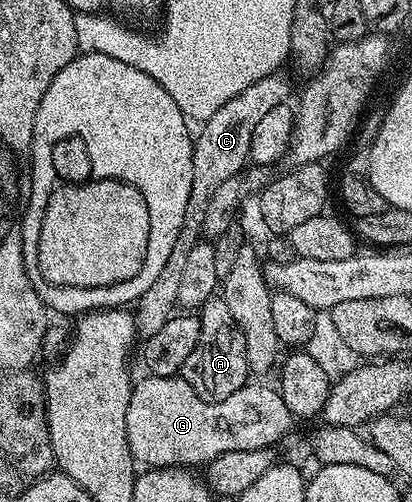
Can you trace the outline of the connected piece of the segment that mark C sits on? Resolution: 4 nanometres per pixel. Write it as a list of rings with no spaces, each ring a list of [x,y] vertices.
[[[283,73],[266,75],[261,81],[253,81],[249,89],[241,89],[233,101],[225,101],[213,117],[209,117],[202,124],[203,127],[194,136],[193,142],[193,189],[189,189],[189,205],[185,205],[185,221],[181,221],[181,233],[177,233],[177,241],[169,261],[165,261],[157,281],[145,289],[145,293],[138,299],[133,314],[140,336],[146,337],[157,333],[161,325],[171,318],[177,307],[177,288],[185,270],[185,257],[193,250],[193,245],[201,242],[201,232],[205,221],[205,212],[208,210],[210,198],[217,192],[229,177],[233,177],[248,166],[251,157],[251,134],[257,129],[261,117],[269,113],[269,109],[286,104],[291,95],[291,83]]]

